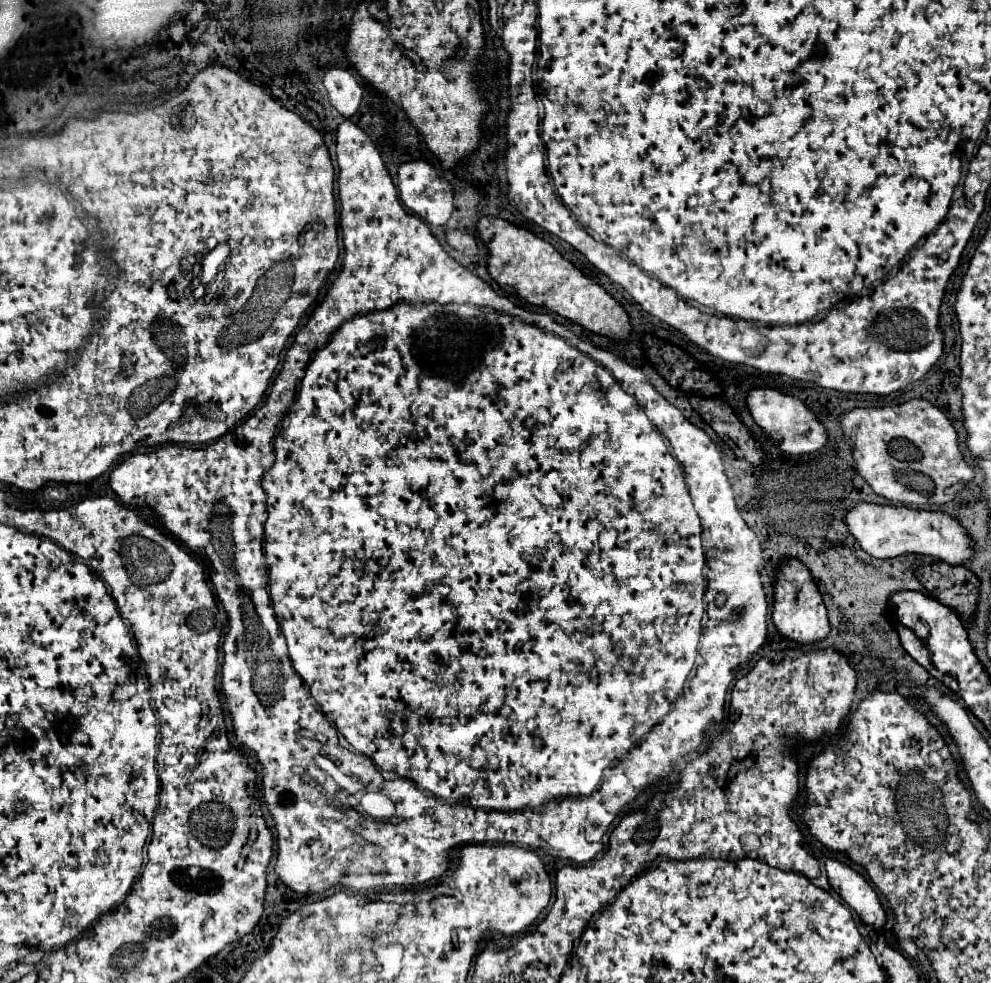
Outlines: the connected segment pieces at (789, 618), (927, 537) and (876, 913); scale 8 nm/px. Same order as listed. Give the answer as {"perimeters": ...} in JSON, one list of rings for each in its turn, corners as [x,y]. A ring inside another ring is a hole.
{"perimeters":[[[[790,560],[786,566],[782,566],[774,580],[772,620],[774,620],[774,626],[780,632],[780,636],[786,640],[792,640],[796,644],[820,642],[830,634],[830,622],[826,616],[826,606],[822,602],[822,596],[814,584],[810,572],[798,560]]],[[[858,502],[844,514],[844,526],[854,536],[856,544],[874,558],[894,558],[900,554],[928,554],[948,564],[962,564],[972,558],[974,550],[966,530],[948,514],[916,510],[906,506],[884,506],[872,502]]],[[[825,858],[824,865],[832,890],[860,916],[860,920],[864,924],[872,924],[876,930],[884,928],[886,914],[864,876],[834,858]]]]}

